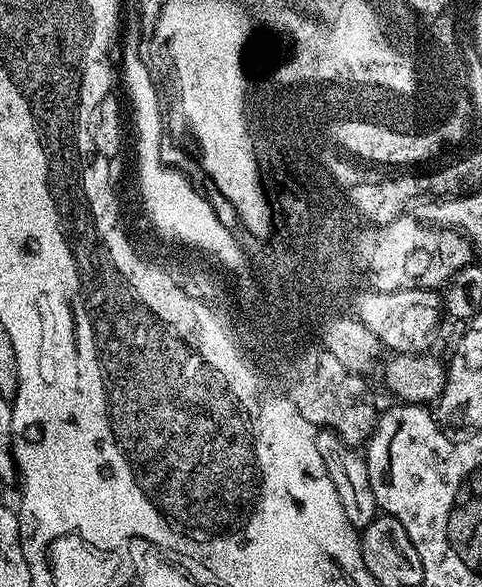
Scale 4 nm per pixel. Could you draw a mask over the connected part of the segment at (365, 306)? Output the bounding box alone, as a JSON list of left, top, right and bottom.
[354,289,444,353]

